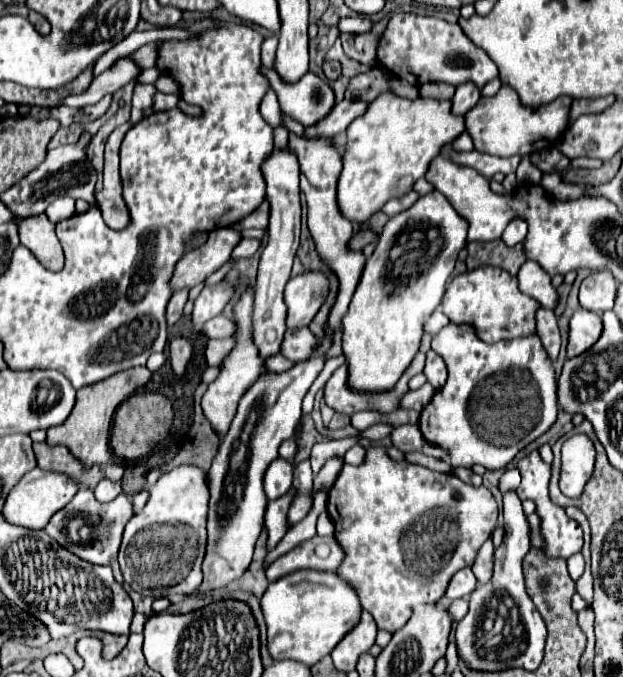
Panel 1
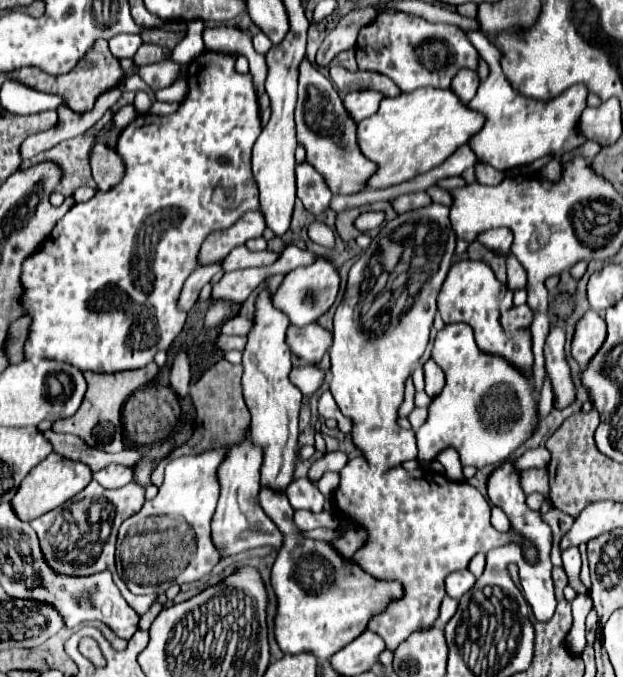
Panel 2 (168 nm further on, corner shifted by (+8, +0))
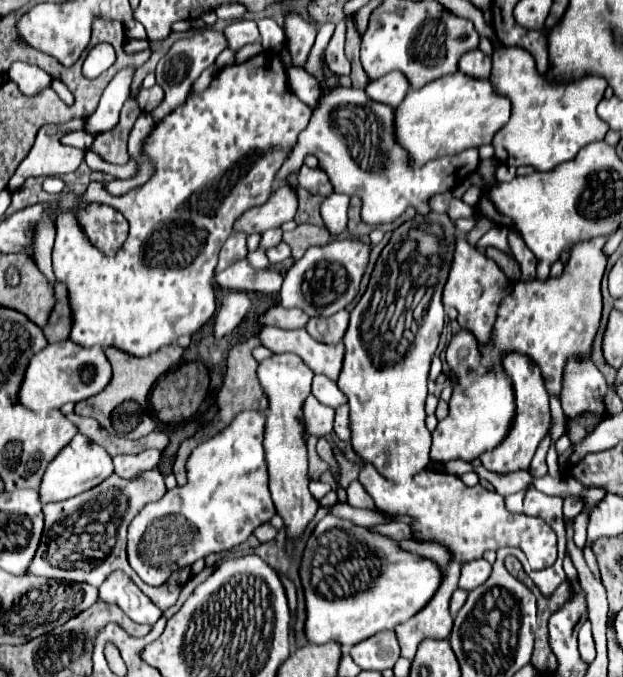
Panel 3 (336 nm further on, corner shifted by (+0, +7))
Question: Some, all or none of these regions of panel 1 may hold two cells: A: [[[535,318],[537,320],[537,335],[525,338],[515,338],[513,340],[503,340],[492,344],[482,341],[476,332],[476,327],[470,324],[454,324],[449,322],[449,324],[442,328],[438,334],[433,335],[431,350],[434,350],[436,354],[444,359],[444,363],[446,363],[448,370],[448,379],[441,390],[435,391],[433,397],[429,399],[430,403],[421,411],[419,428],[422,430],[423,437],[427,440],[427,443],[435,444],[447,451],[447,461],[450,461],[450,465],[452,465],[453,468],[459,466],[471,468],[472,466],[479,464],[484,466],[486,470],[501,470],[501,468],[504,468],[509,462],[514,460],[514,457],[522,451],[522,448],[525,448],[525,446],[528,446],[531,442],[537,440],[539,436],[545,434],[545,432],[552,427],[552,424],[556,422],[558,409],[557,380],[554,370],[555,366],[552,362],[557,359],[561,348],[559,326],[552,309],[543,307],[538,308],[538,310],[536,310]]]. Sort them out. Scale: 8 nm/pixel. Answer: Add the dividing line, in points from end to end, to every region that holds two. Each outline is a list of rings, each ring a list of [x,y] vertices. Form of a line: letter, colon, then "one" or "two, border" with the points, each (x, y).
A: two, border (537, 334), (545, 353), (553, 360)

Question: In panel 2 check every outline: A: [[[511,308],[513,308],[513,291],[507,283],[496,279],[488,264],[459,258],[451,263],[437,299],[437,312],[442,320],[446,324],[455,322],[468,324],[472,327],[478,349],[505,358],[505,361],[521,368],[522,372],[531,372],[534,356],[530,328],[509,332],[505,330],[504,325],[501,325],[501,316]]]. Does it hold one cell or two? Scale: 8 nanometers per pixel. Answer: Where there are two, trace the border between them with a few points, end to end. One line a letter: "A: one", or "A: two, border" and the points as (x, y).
A: one

